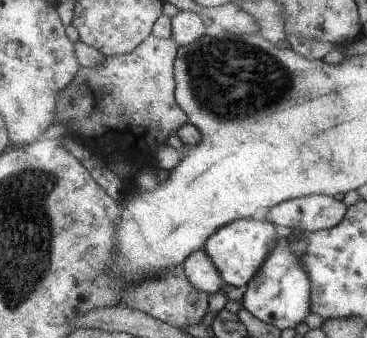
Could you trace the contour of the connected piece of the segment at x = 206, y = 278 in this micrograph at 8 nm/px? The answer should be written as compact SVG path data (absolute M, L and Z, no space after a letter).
M206 248L195 250L184 263L185 274L191 280L191 284L207 294L215 294L223 289L226 282L221 278L219 269L211 256L207 254Z

